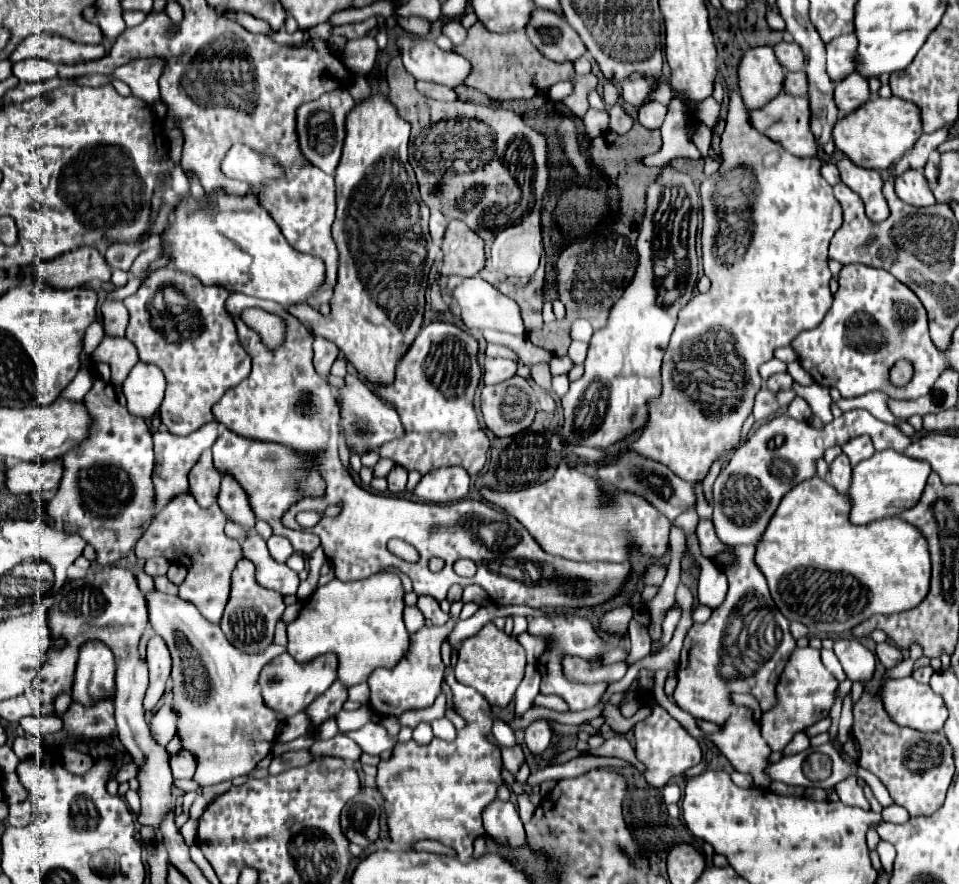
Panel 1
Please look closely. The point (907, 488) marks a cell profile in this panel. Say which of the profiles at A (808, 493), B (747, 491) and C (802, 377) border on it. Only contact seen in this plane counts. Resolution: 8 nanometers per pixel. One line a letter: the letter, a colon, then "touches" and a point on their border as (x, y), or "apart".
A: touches (866, 523)
B: touches (890, 449)
C: apart

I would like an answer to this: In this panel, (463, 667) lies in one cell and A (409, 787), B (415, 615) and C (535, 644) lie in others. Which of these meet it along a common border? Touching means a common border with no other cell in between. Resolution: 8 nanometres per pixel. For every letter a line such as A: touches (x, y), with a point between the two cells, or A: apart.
A: touches (471, 687)
B: apart
C: touches (524, 647)

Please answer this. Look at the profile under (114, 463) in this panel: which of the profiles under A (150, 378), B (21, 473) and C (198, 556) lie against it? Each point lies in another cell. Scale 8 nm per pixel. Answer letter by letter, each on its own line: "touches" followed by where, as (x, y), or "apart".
A: touches (134, 415)
B: touches (63, 472)
C: touches (145, 530)

